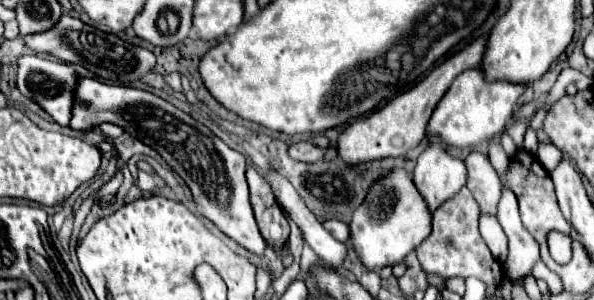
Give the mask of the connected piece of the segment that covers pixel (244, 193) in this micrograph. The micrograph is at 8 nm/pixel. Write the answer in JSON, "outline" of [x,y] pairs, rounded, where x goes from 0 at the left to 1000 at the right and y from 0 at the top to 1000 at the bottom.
{"outline":[[[133,260],[133,300],[126,320],[126,367],[120,393],[123,433],[146,433],[173,407],[190,407],[234,460],[247,487],[261,493],[274,533],[315,607],[325,640],[332,700],[352,727],[375,780],[396,800],[402,820],[443,847],[446,800],[433,767],[426,700],[419,680],[419,633],[412,600],[412,527],[399,500],[386,493],[348,420],[325,400],[274,327],[210,287],[184,287],[153,260]]]}

